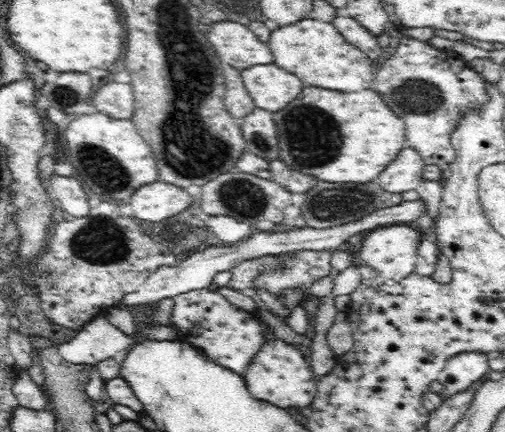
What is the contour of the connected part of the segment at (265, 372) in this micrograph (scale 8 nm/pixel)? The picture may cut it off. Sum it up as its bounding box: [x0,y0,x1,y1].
[242,340,317,408]

